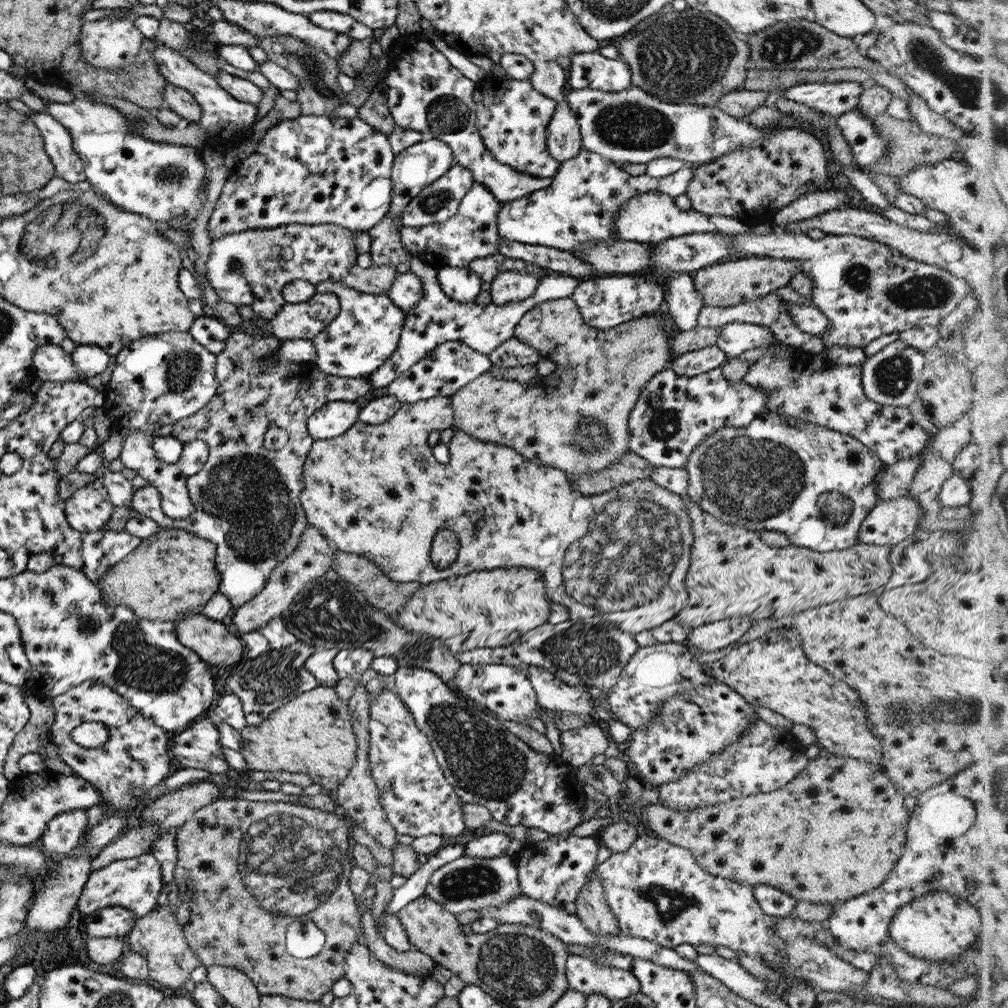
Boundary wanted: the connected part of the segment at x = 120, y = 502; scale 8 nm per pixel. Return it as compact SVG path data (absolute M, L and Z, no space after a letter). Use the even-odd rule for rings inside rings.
M93 443L92 450L101 457L97 475L101 479L103 487L105 487L109 501L113 506L129 508L134 494L131 489L131 482L125 479L121 472L111 472L107 469L108 462L106 462L102 454L101 443Z

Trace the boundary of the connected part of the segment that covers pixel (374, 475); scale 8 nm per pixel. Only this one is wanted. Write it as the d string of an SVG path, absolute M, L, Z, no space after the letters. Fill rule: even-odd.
M435 395L433 398L419 400L414 403L401 403L395 414L381 424L369 425L357 420L351 428L348 428L339 436L313 441L303 463L303 487L299 492L299 502L304 510L306 522L317 527L337 550L365 557L379 567L389 580L395 582L411 581L429 584L436 580L443 580L452 576L463 576L480 570L498 569L499 567L525 567L537 571L538 575L542 576L547 602L562 604L568 610L569 619L601 618L605 620L605 624L613 624L621 632L630 632L634 635L663 624L671 617L675 617L683 608L687 598L684 576L690 563L689 549L692 546L692 528L685 513L685 498L669 492L666 488L661 488L661 485L655 484L649 477L640 478L631 483L627 482L609 492L584 495L572 487L570 478L562 470L524 460L520 454L517 454L516 450L508 446L501 446L492 442L479 442L470 434L465 434L461 430L456 430L451 440L447 443L449 460L447 464L441 464L432 455L432 448L427 445L427 436L429 436L431 430L442 431L451 426L451 424L452 406L450 397ZM441 529L450 530L455 534L458 540L458 551L456 552L455 560L447 568L438 569L431 562L429 549L433 535L437 530Z

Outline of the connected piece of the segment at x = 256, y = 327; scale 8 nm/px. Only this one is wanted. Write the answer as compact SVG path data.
M316 293L302 303L283 303L283 306L270 319L260 320L255 317L249 322L245 321L239 331L245 334L260 334L260 332L266 334L266 329L268 329L268 333L275 336L277 340L298 338L310 340L337 316L339 309L340 306L335 295L332 293Z

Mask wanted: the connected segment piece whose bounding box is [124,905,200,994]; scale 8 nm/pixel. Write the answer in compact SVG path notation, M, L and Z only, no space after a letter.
M155 905L135 922L125 934L124 941L128 950L140 954L145 959L149 982L170 994L181 992L183 984L190 978L191 971L200 965L199 959L185 942L182 928L175 916L159 905Z

